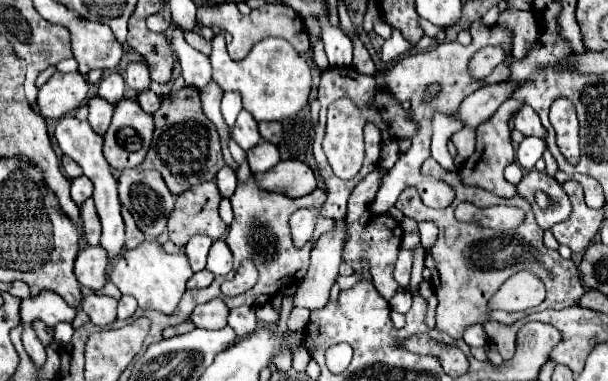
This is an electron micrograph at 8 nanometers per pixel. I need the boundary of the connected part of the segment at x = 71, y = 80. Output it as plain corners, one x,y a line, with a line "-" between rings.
55,72
41,88
37,106
43,118
63,118
65,114
77,110
81,102
87,98
89,84
79,72
63,74

